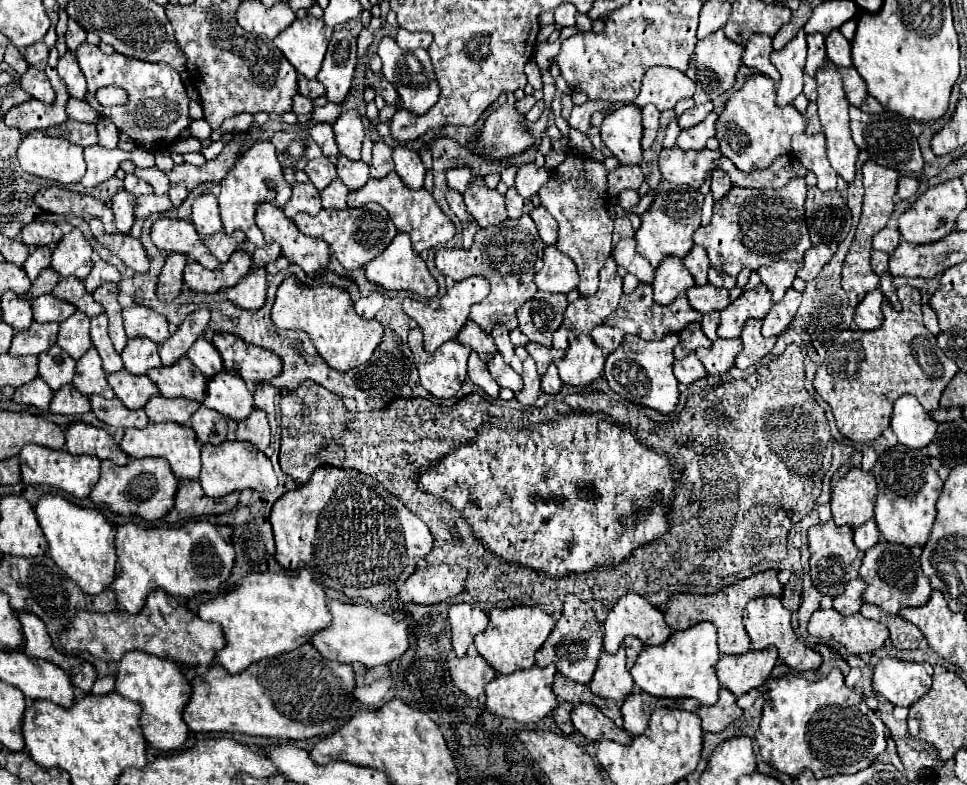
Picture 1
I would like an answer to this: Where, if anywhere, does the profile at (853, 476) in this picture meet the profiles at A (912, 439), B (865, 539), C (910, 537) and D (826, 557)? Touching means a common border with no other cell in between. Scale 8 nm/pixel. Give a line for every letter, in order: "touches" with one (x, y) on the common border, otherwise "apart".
A: apart
B: touches (863, 524)
C: touches (876, 493)
D: touches (841, 525)

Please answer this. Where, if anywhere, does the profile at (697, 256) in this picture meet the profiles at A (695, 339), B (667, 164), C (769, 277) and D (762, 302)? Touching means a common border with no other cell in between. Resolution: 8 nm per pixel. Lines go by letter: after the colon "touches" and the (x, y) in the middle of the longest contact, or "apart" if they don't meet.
A: apart
B: apart
C: apart
D: apart

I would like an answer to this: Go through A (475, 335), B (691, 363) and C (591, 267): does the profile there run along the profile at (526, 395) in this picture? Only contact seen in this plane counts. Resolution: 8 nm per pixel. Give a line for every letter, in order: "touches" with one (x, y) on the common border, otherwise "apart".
A: apart
B: apart
C: apart

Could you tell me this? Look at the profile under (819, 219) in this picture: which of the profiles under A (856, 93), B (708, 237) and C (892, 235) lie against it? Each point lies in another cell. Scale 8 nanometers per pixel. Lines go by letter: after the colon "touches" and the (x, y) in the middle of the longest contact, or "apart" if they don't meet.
A: apart
B: touches (804, 218)
C: apart

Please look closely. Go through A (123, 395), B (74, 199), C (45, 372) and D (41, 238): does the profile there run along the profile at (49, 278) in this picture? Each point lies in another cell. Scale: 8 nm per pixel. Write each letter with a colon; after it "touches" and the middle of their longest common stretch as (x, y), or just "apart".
A: apart
B: apart
C: apart
D: apart

